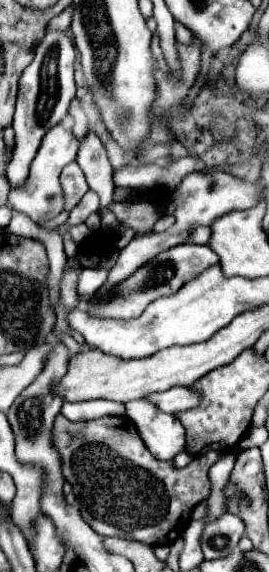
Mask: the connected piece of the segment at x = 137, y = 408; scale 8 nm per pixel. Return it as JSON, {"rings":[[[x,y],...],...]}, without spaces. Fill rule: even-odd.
{"rings":[[[147,400],[129,402],[125,404],[125,414],[135,422],[145,446],[155,458],[171,460],[185,450],[183,424],[175,416],[161,412],[155,404]]]}

